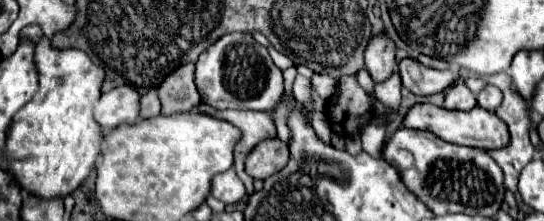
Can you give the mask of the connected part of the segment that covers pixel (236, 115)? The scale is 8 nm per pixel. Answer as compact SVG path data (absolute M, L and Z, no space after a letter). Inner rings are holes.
M199 104L199 108L215 118L229 120L233 126L237 126L243 132L243 140L237 144L235 150L235 166L239 170L239 178L243 180L243 162L245 156L263 140L275 138L277 130L267 112L251 112L251 110L213 110L205 104Z

